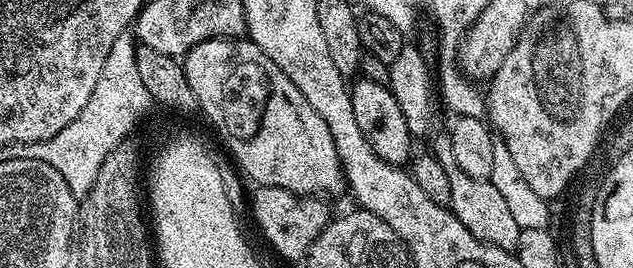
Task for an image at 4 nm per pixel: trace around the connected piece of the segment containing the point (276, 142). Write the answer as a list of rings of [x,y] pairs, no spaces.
[[[249,38],[200,42],[196,46],[192,46],[192,50],[186,53],[184,67],[188,85],[198,96],[198,107],[201,115],[206,115],[222,131],[222,136],[226,139],[226,144],[230,147],[235,162],[242,167],[242,172],[248,179],[255,180],[253,182],[255,185],[264,188],[283,188],[296,193],[297,196],[316,196],[319,198],[325,197],[327,195],[325,192],[338,192],[341,188],[343,191],[347,187],[346,177],[342,175],[340,154],[336,154],[336,142],[332,142],[332,134],[328,131],[324,118],[320,118],[320,114],[316,114],[316,110],[312,110],[312,106],[308,106],[308,98],[304,98],[304,94],[300,94],[300,90],[296,90],[296,82],[292,82],[292,78],[288,78],[288,74],[284,74],[284,70],[280,70],[280,66],[276,66],[276,62],[272,62],[272,58],[268,58],[268,54],[264,54],[264,50],[260,50],[260,46],[253,44]]]

